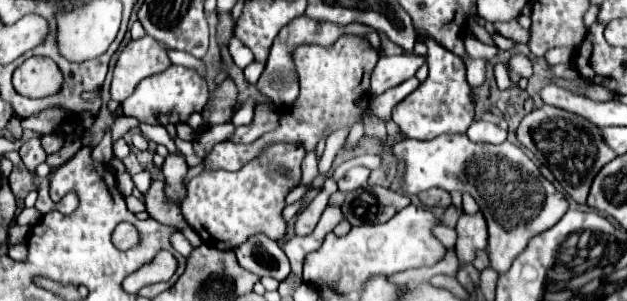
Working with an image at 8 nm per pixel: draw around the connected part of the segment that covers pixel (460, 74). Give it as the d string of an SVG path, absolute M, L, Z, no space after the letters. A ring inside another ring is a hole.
M428 37L430 73L426 81L392 109L392 121L412 139L434 139L444 133L464 133L474 119L474 95L466 81L464 61Z

